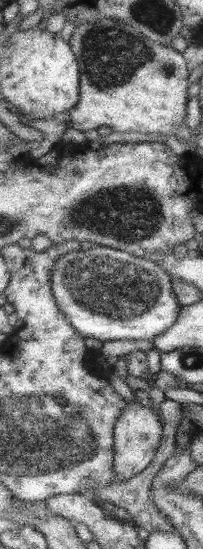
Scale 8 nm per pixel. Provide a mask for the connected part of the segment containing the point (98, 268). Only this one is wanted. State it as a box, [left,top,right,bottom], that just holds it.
[53,245,185,343]

